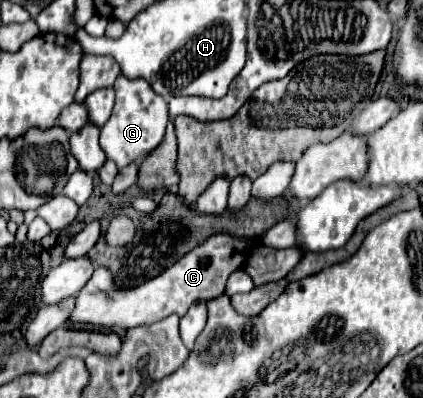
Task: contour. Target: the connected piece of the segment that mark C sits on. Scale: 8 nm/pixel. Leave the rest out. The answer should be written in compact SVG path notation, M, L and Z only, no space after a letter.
M212 235L202 245L186 253L170 269L166 269L162 275L130 291L114 291L114 281L110 279L110 271L102 271L102 267L98 267L90 277L90 281L86 283L86 287L82 287L82 291L76 295L76 305L68 321L94 325L108 333L110 331L124 333L132 327L152 325L156 321L162 321L172 313L184 315L196 299L214 299L222 295L230 273L234 273L244 265L244 259L250 249L252 243L248 239L234 239L232 235Z

